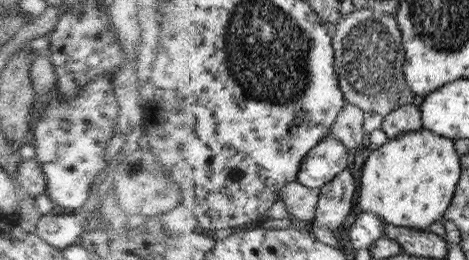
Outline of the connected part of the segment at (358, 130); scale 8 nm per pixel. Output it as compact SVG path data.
M348 103L343 113L339 115L331 135L338 138L349 149L362 145L368 139L366 134L368 115L370 114L364 108Z

